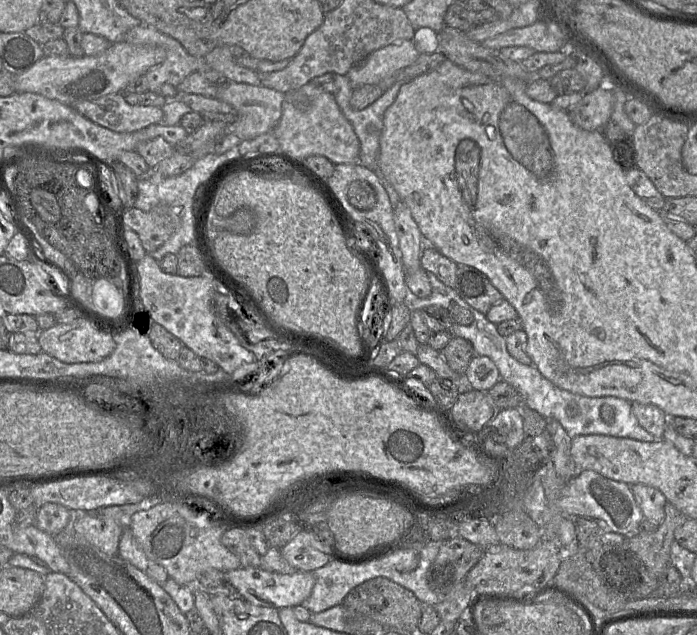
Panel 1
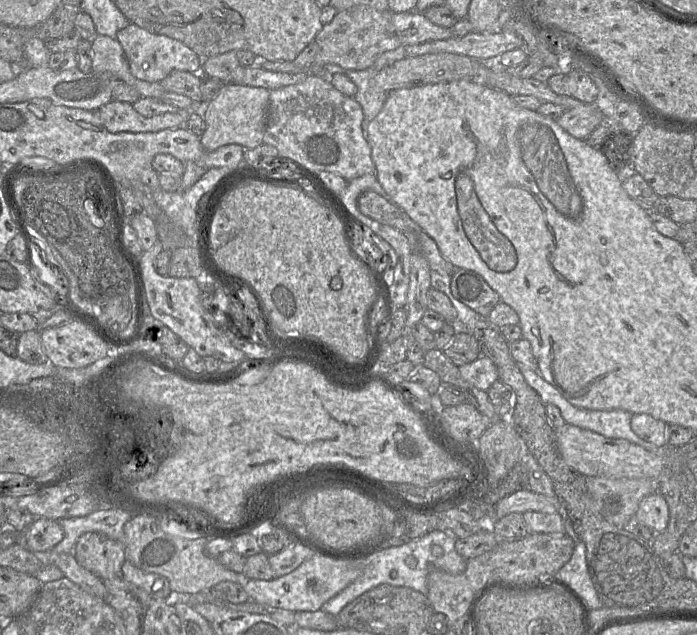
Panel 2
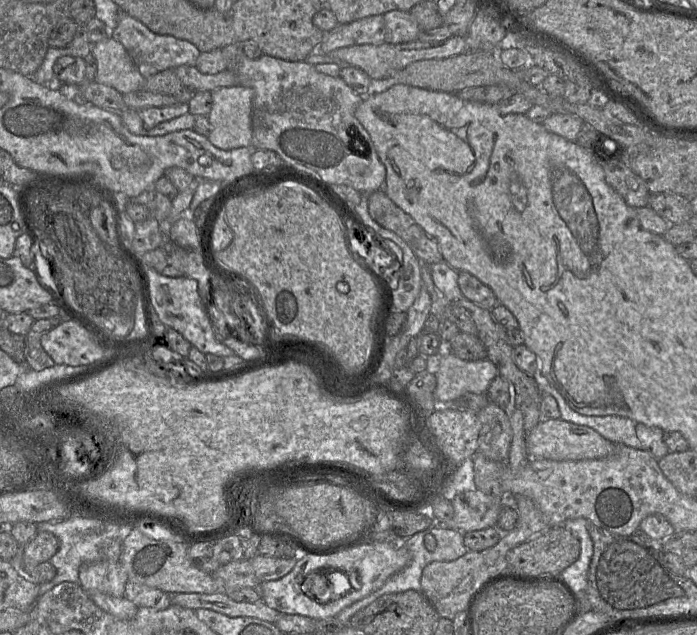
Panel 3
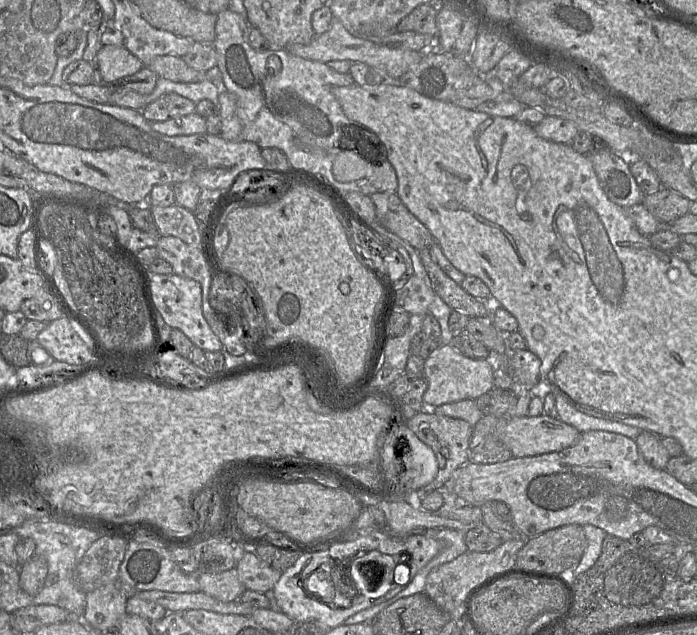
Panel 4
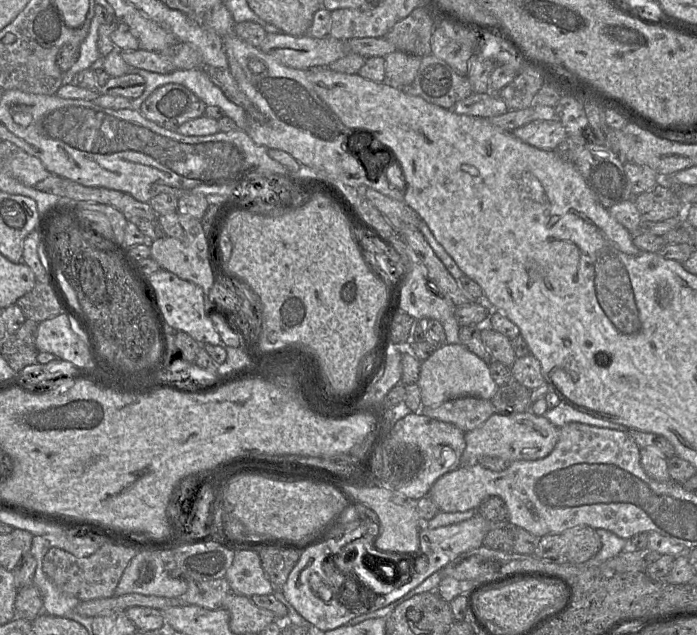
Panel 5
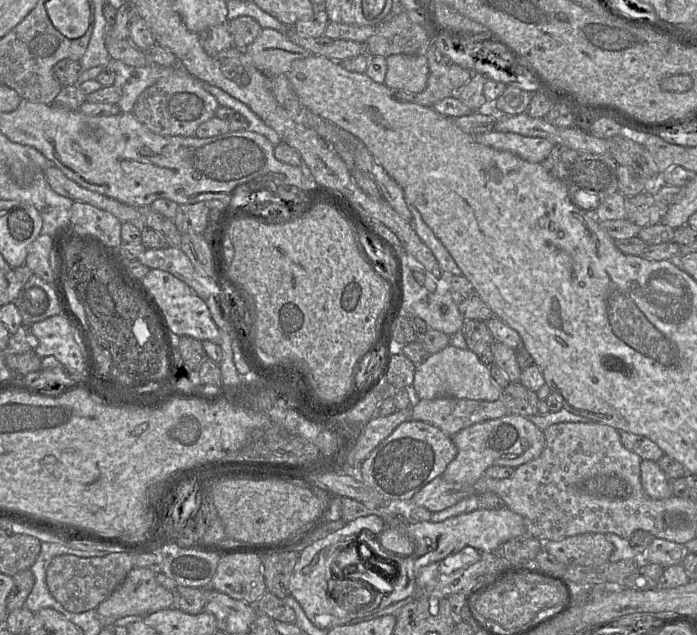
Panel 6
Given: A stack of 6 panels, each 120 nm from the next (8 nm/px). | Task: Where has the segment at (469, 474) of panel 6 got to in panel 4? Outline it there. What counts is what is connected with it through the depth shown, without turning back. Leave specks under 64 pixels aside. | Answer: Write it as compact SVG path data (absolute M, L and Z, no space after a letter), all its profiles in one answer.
M548 415L536 417L504 417L500 418L496 427L496 437L507 447L513 457L538 456L558 452L572 446L580 437L580 432L573 426L558 418Z

